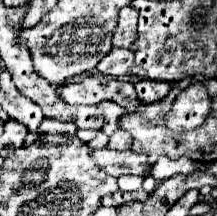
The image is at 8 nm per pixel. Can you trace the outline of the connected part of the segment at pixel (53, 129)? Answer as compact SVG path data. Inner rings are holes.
M45 118L39 132L41 134L75 134L77 126L73 126L71 122L59 122L59 120L47 120Z

